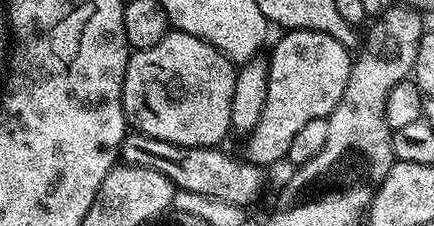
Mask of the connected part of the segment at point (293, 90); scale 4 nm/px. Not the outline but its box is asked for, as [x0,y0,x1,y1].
[244,30,351,166]

